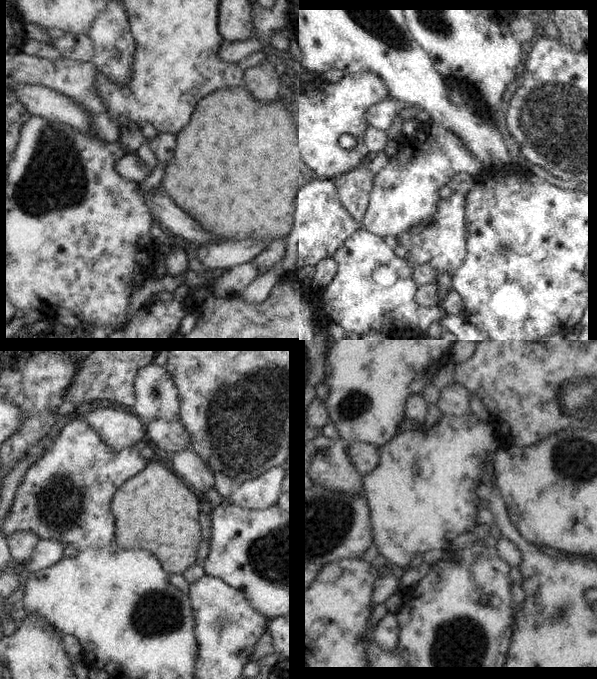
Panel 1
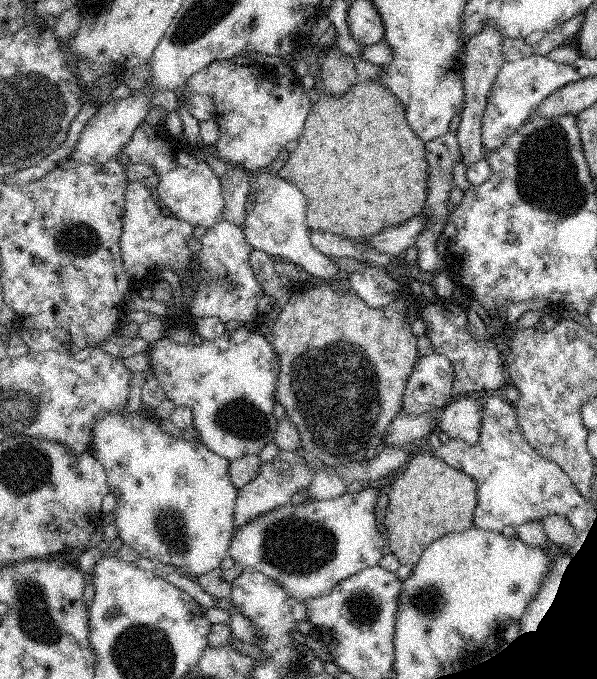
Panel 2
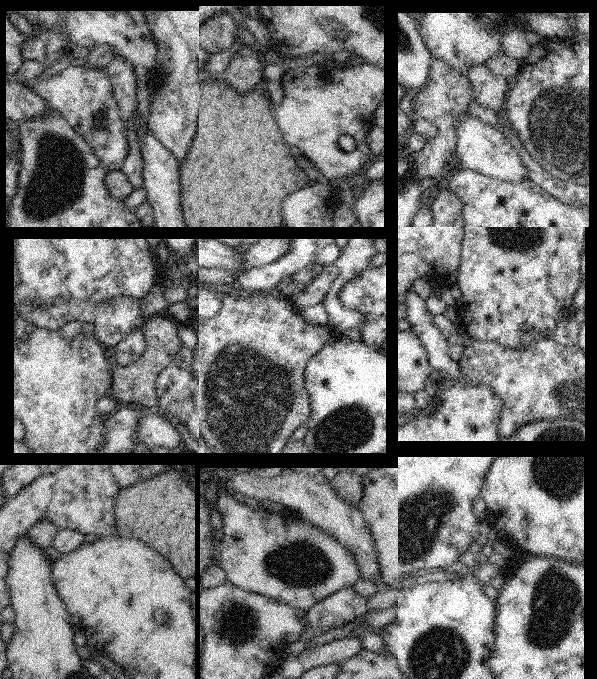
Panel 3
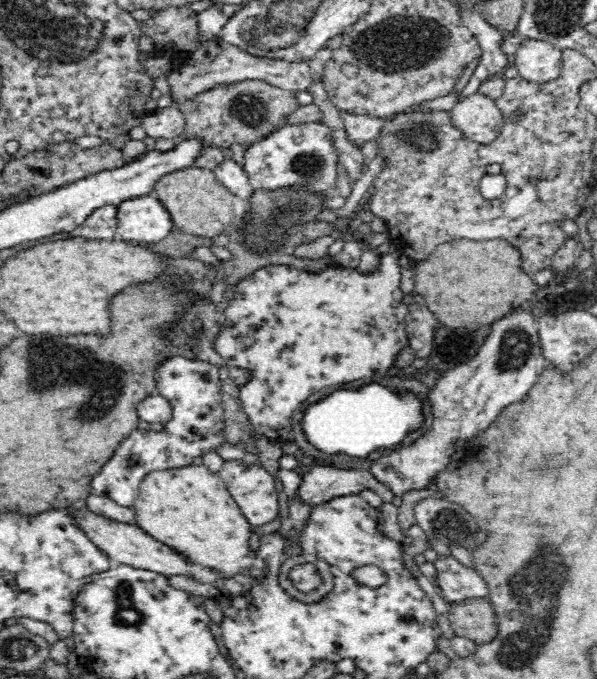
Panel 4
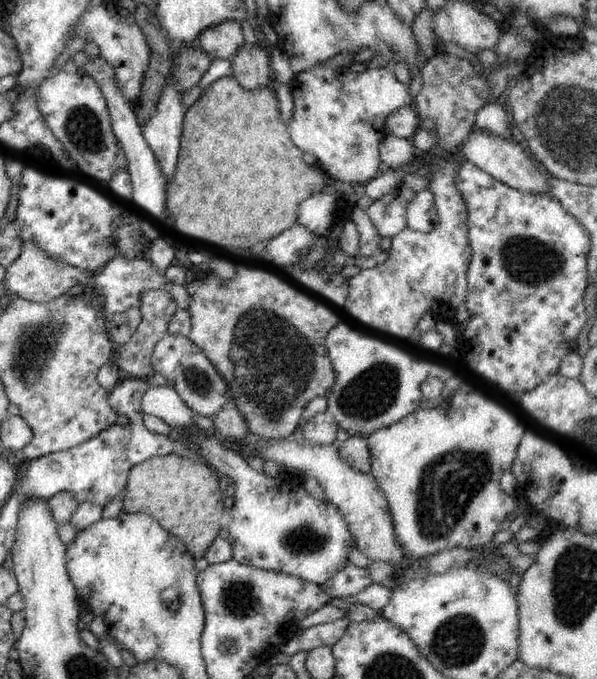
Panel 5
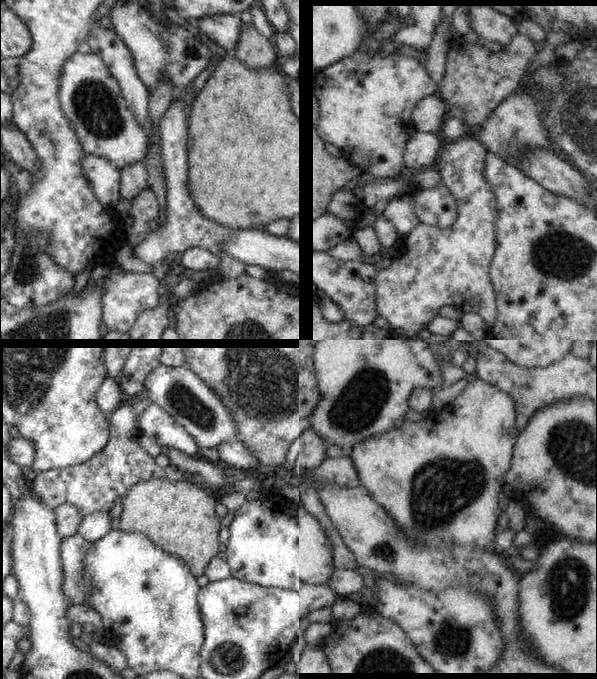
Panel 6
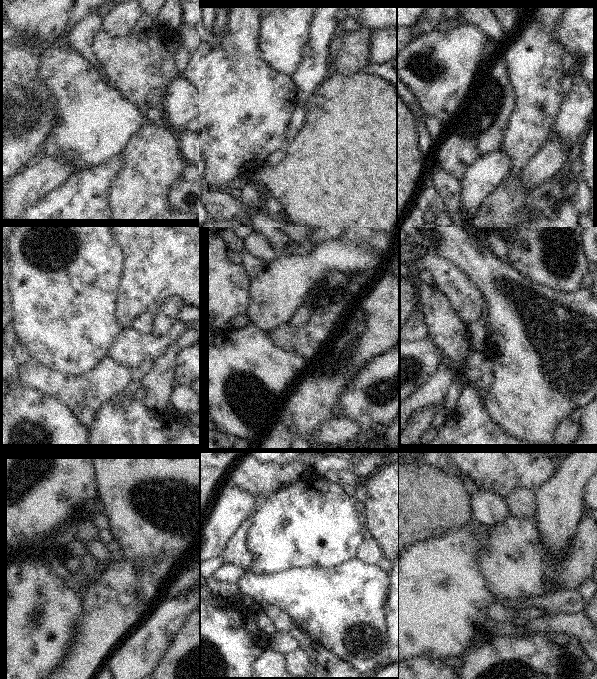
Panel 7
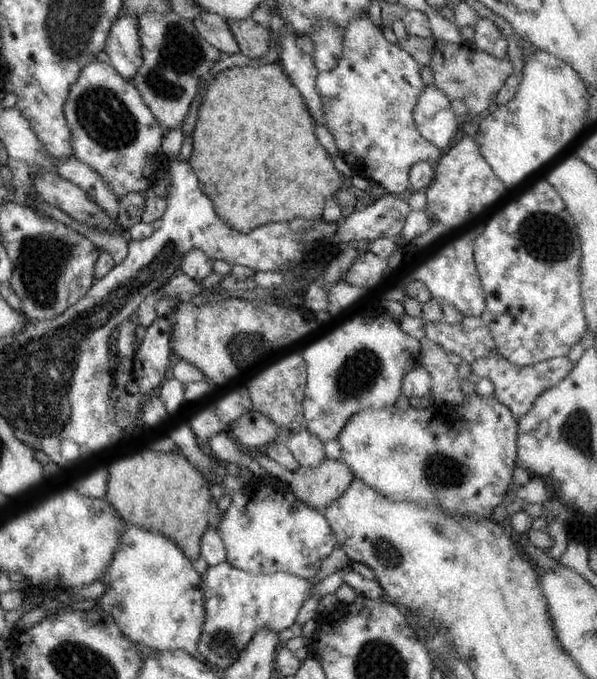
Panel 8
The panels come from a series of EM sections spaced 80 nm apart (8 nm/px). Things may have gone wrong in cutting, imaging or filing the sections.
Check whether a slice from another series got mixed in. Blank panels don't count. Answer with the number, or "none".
4

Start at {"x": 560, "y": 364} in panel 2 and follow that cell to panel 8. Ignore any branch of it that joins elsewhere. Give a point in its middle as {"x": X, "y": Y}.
{"x": 55, "y": 380}

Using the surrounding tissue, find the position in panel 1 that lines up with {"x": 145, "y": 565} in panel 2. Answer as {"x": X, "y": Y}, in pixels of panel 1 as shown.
{"x": 457, "y": 552}

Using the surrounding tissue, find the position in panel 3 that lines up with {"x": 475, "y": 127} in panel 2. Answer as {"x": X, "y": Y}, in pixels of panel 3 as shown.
{"x": 127, "y": 138}

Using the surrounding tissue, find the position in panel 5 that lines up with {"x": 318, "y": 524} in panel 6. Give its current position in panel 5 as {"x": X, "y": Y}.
{"x": 328, "y": 517}

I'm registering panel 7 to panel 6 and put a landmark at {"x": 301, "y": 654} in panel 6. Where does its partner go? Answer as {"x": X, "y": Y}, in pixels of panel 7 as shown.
{"x": 281, "y": 649}

